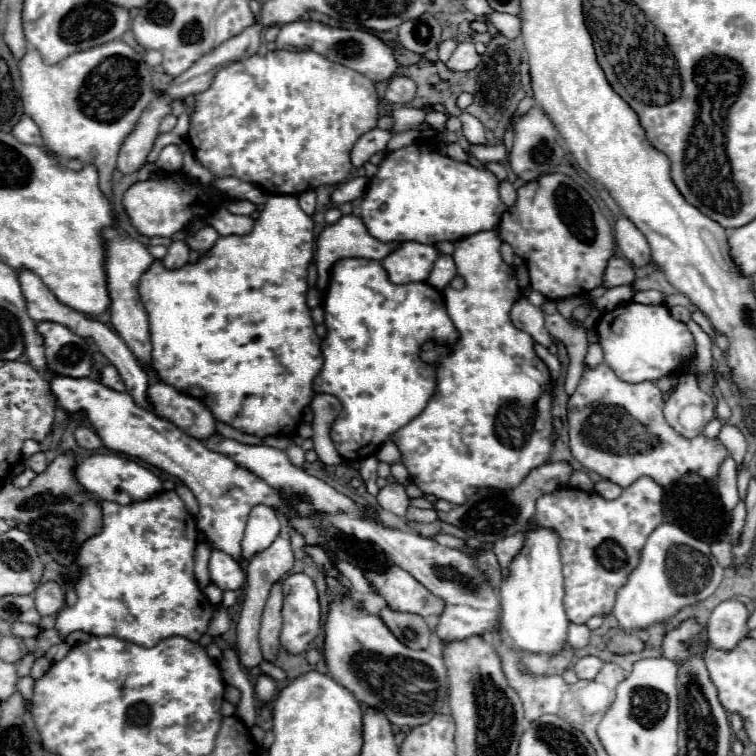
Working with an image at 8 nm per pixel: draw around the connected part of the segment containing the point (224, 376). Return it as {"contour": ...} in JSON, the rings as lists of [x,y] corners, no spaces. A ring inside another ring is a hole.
{"contour":[[[271,196],[265,204],[265,210],[261,212],[259,220],[255,222],[255,228],[247,236],[221,236],[213,248],[203,252],[197,262],[187,262],[181,268],[167,270],[161,260],[153,260],[151,268],[141,276],[139,282],[139,296],[143,300],[143,306],[149,316],[149,330],[151,330],[151,370],[159,376],[161,382],[177,388],[183,394],[189,394],[193,398],[199,398],[205,402],[205,406],[213,412],[217,422],[229,424],[235,430],[241,430],[245,434],[255,434],[255,436],[289,436],[301,420],[303,408],[311,404],[315,392],[313,392],[313,378],[321,370],[321,340],[315,334],[315,324],[311,320],[311,312],[307,306],[307,268],[309,262],[313,260],[313,244],[315,244],[315,234],[313,234],[313,220],[307,216],[295,196]]]}

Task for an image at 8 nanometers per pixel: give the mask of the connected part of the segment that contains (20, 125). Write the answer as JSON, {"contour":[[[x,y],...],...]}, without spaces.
{"contour":[[[23,114],[21,120],[13,126],[11,134],[13,134],[19,142],[23,142],[23,144],[37,144],[37,146],[41,146],[39,128],[37,128],[37,124],[33,124],[33,120],[31,120],[29,116],[25,116],[25,114]]]}

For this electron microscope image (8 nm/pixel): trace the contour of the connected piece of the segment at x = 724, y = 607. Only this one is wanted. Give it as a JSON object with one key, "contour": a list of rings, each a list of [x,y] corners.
{"contour":[[[735,600],[721,602],[713,612],[707,622],[707,634],[709,642],[715,648],[735,648],[739,640],[743,640],[749,634],[747,626],[749,610]]]}

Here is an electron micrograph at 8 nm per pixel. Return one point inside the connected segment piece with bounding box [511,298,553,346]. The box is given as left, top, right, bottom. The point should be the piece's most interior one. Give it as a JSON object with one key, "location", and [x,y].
{"location":[523,315]}

